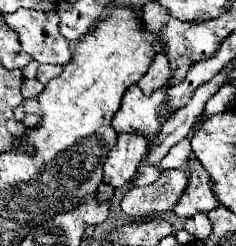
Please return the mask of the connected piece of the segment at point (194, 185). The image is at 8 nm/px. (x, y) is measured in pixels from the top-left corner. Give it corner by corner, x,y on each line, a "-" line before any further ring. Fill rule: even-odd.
197,159
189,161
189,185
175,205
173,213
181,219
189,219
197,213
209,213
219,205
219,199
213,193
213,185
209,173
199,165

